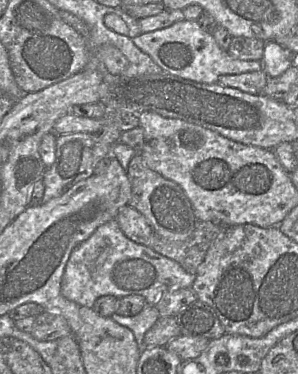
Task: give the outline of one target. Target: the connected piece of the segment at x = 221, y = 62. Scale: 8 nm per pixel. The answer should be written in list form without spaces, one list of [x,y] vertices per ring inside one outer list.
[[[178,19],[171,26],[142,33],[132,39],[134,44],[164,71],[186,80],[205,84],[218,83],[221,75],[241,74],[263,69],[258,60],[239,60],[231,57],[216,43],[212,34],[204,31],[197,20]]]

